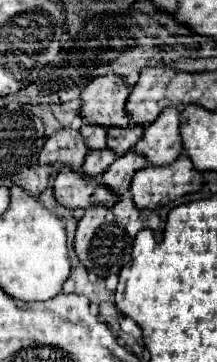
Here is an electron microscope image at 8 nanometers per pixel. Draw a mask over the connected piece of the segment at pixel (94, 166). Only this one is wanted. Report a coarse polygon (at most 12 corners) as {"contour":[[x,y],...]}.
{"contour":[[110,148],[90,150],[82,164],[86,176],[100,176],[116,160]]}

